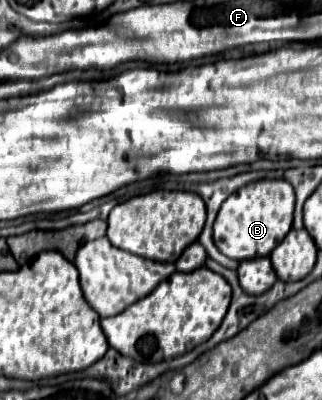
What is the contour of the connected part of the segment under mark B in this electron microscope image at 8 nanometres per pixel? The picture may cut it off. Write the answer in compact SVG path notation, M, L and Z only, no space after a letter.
M261 179L235 191L219 209L213 239L219 251L231 259L267 257L291 231L295 207L295 191L285 179Z

